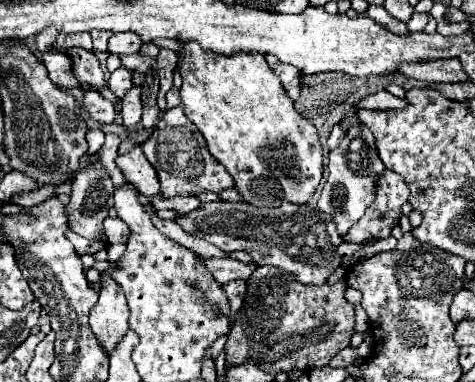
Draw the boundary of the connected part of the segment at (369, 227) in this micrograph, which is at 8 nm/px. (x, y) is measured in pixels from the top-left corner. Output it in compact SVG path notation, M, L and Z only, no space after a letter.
M384 170L376 180L376 200L368 206L366 214L344 234L344 242L364 242L366 238L388 238L394 222L402 214L402 204L408 200L410 190L398 174Z

